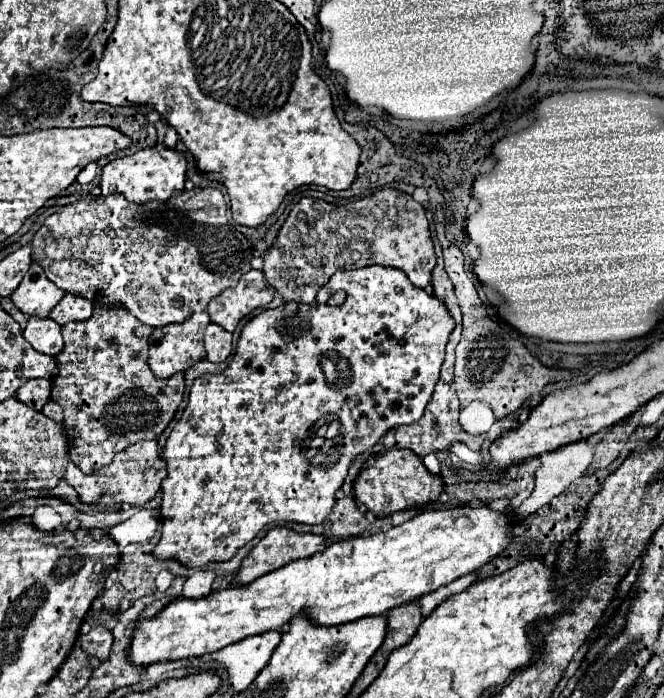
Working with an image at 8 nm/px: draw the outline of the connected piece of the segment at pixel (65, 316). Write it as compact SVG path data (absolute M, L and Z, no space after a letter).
M66 294L56 308L50 312L50 318L54 322L58 322L60 326L68 324L68 322L78 322L78 320L88 320L92 316L92 302L74 294Z

